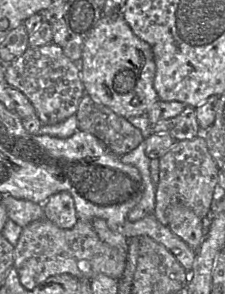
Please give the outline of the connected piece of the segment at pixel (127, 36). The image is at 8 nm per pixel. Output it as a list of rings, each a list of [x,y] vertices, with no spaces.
[[[102,16],[83,44],[80,74],[85,93],[126,119],[147,115],[159,100],[154,89],[156,66],[148,43],[137,37],[123,16]]]

